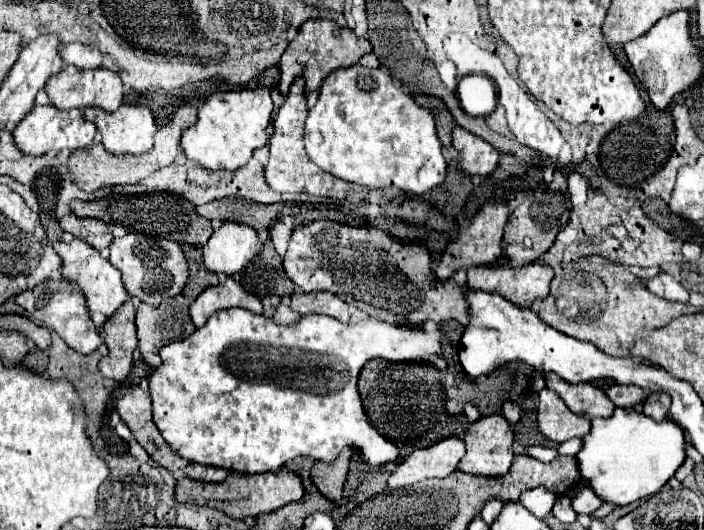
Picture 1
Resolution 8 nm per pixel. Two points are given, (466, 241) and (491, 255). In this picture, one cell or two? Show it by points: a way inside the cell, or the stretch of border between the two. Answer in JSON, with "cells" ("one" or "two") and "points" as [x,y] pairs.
{"cells":"one","points":[[476,257]]}

